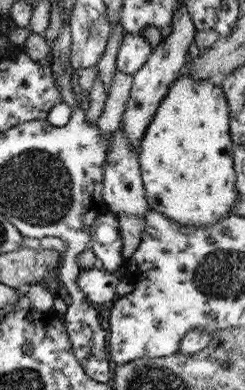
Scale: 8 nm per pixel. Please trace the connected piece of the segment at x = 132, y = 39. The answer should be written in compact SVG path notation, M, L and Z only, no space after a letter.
M124 32L116 52L115 69L126 74L134 74L146 62L150 53L150 45L141 34Z

